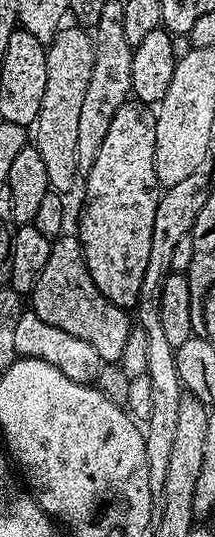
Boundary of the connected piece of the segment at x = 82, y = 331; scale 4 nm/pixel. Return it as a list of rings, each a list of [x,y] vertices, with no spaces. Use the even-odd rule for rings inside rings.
[[[65,233],[53,241],[50,260],[46,260],[42,276],[38,276],[30,301],[31,310],[46,320],[46,324],[62,328],[62,332],[70,332],[70,336],[78,336],[78,340],[86,340],[86,344],[91,344],[94,352],[98,352],[101,363],[119,363],[122,348],[126,348],[126,336],[130,336],[134,325],[133,319],[125,307],[116,306],[106,296],[102,296],[90,276],[84,249],[75,233]]]

